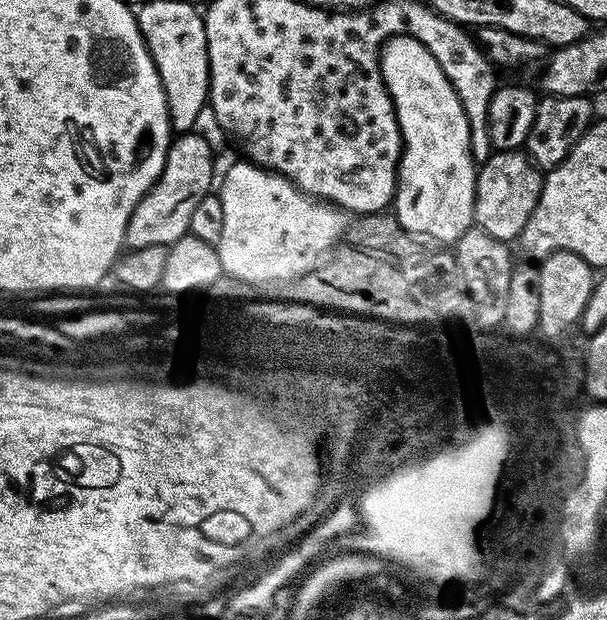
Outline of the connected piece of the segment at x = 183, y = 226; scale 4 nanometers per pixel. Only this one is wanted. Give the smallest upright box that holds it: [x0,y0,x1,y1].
[124,130,214,249]

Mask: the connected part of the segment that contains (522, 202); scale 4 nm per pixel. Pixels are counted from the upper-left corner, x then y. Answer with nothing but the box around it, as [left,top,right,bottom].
[472,151,543,241]

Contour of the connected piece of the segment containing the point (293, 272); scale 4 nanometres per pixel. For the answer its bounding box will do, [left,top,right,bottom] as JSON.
[218,158,350,285]

